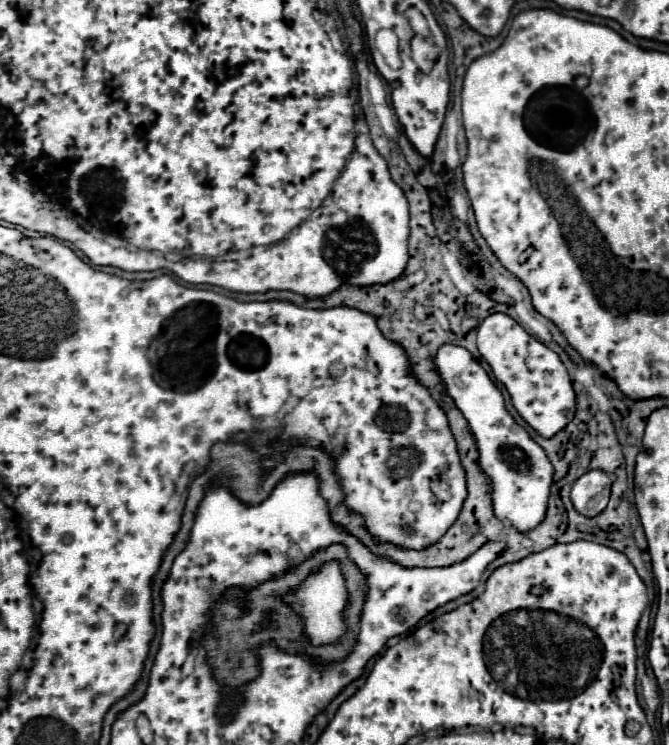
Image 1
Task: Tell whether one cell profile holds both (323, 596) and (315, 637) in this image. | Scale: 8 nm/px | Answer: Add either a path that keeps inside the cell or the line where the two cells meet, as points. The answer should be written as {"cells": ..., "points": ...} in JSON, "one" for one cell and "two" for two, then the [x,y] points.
{"cells":"one","points":[[319,617]]}

